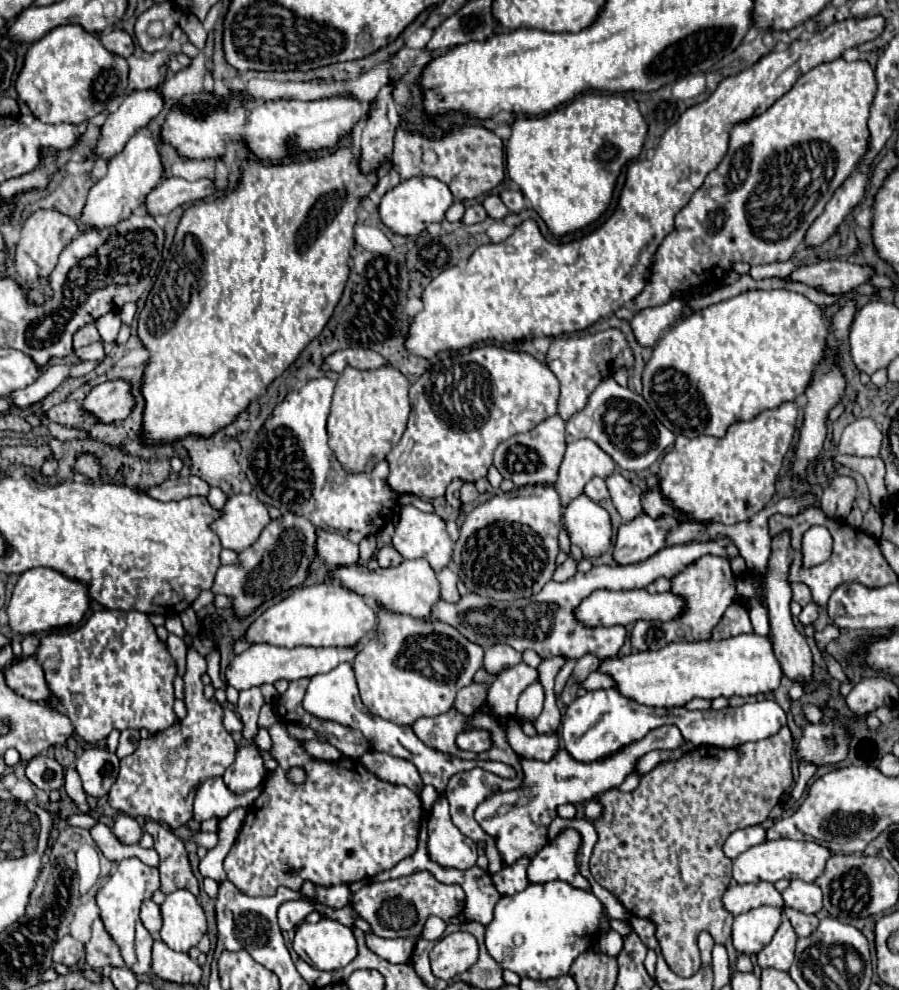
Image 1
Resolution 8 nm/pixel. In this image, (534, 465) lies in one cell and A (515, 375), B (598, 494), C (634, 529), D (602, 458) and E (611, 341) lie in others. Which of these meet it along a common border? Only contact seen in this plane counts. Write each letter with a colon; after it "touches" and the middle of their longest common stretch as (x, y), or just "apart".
A: touches (520, 433)
B: apart
C: apart
D: touches (560, 463)
E: touches (560, 417)

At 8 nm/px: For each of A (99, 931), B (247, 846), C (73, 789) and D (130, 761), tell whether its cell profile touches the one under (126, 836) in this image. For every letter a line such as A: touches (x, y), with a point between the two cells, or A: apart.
A: apart
B: apart
C: apart
D: touches (129, 815)

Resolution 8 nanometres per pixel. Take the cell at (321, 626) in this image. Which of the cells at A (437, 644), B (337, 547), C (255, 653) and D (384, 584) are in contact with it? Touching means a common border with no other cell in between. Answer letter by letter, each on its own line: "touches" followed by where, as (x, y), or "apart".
A: touches (371, 631)
B: apart
C: touches (305, 645)
D: touches (354, 592)

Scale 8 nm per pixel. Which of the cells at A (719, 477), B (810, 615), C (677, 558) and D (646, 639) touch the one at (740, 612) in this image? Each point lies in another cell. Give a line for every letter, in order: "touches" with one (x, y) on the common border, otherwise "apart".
A: apart
B: apart
C: apart
D: touches (720, 619)

